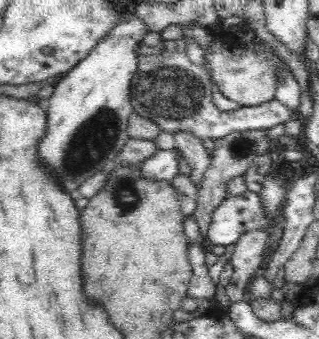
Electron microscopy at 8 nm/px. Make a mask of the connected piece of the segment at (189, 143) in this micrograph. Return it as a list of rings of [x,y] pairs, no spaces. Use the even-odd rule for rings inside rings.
[[[178,131],[174,140],[175,146],[182,151],[188,162],[189,172],[187,176],[189,181],[193,187],[199,189],[210,164],[210,157],[207,150],[203,148],[203,142],[197,140],[195,136],[185,134],[185,131]]]

